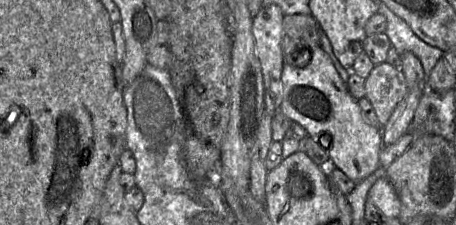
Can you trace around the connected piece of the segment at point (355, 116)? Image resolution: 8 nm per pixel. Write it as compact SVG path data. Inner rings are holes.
M319 45L310 50L310 62L304 67L284 64L281 75L280 111L303 126L328 152L331 165L339 168L356 183L378 170L383 147L381 128L370 125L359 103L348 90L330 56Z

